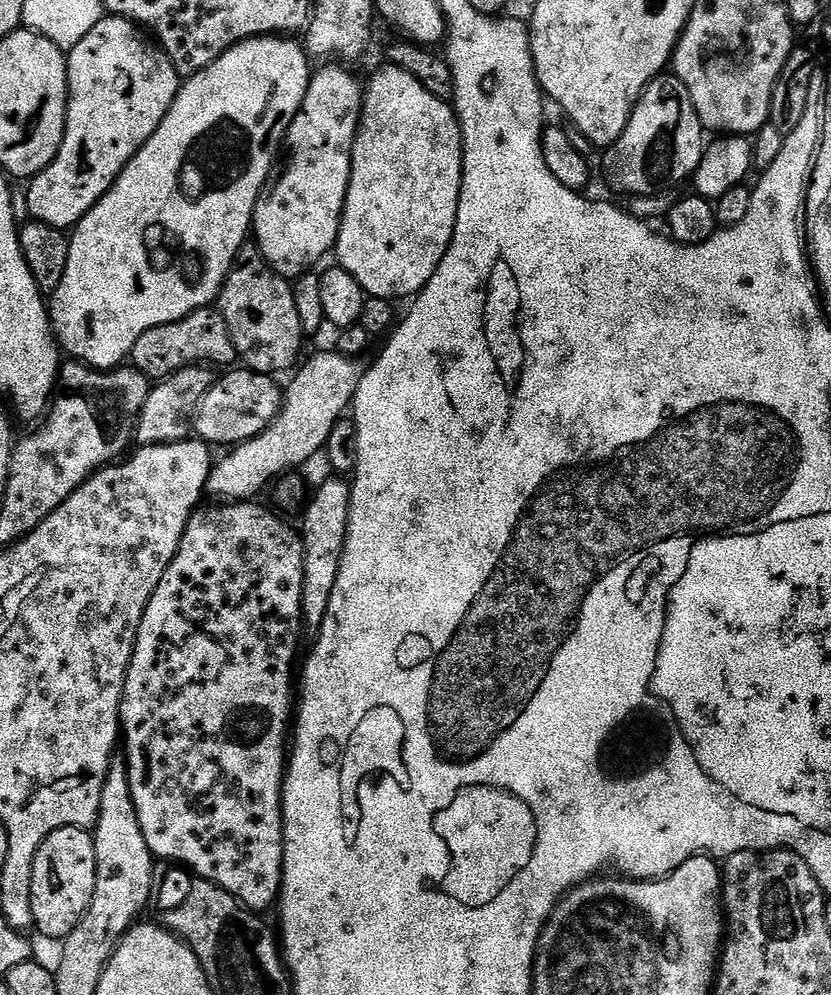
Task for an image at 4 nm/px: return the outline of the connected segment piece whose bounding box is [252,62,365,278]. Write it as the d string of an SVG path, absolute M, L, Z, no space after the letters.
M332 62L321 68L324 69L317 71L309 80L306 98L302 98L302 106L288 128L286 148L292 151L288 156L288 169L280 177L277 175L270 187L260 193L252 219L255 247L259 248L271 268L285 278L303 276L305 272L315 269L316 263L327 252L329 255L335 249L352 177L352 151L364 109L365 85L362 80L360 84L359 78L348 69L351 67Z

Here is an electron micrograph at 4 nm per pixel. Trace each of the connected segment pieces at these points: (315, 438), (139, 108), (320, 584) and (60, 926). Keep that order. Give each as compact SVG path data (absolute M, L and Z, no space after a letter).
M338 350L320 352L295 369L292 381L284 392L284 404L274 422L262 434L250 438L244 444L237 444L224 461L213 467L207 495L220 496L224 502L248 502L256 496L268 483L279 481L281 478L295 473L296 468L303 466L307 460L323 453L328 446L330 430L339 420L345 419L344 412L353 407L356 391L360 385L362 364L359 359L344 356Z
M111 14L105 15L67 57L68 113L62 146L54 162L31 177L32 185L27 185L26 191L31 219L72 230L158 130L180 92L182 77L168 55L133 21Z
M332 474L329 477L329 480L324 480L317 486L313 496L311 493L303 509L304 521L298 524L300 540L304 543L302 628L305 633L312 632L311 634L319 633L322 622L326 618L326 610L330 610L330 597L334 595L334 585L338 582L338 570L342 566L342 554L346 546L350 522L351 483L340 474Z
M59 828L50 833L42 842L40 849L36 851L32 871L32 909L35 931L40 931L42 935L49 936L56 942L63 942L76 929L78 922L82 922L90 906L90 898L94 898L95 885L96 863L92 832L82 828Z

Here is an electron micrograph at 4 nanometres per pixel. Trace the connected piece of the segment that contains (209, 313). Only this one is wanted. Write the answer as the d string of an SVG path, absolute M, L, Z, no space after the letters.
M212 306L200 308L178 322L170 322L162 326L154 326L154 330L146 330L146 334L138 338L130 357L134 367L149 378L173 376L178 370L193 366L228 364L236 359L236 347L230 338L226 318L222 318L220 311Z

